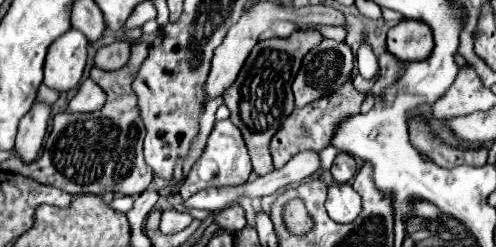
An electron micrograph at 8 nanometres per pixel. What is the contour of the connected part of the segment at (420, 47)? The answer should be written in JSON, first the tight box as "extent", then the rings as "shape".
{"extent":[388,19,434,61],"shape":[[[402,19],[388,31],[388,51],[400,61],[422,61],[434,49],[432,29],[424,21]]]}

